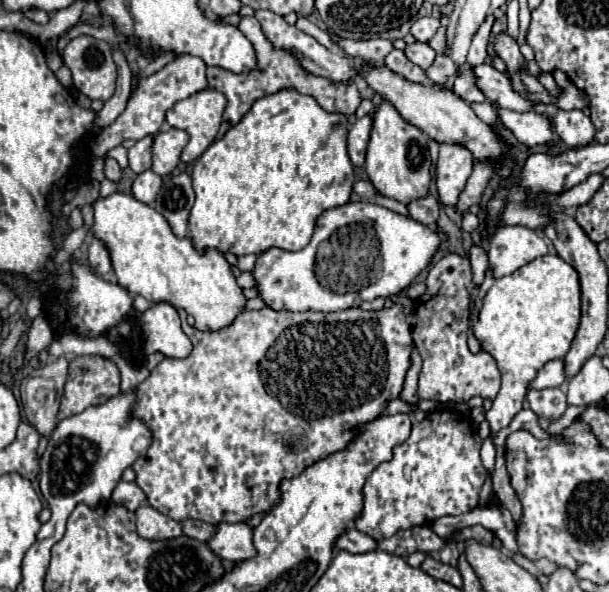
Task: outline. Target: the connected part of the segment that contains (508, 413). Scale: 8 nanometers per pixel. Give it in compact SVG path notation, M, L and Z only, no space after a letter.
M558 254L536 258L534 262L502 278L494 278L492 270L488 268L484 282L478 288L470 318L474 336L482 350L496 360L502 374L500 392L492 408L486 412L486 420L490 422L490 436L482 444L482 464L486 472L492 474L496 462L494 434L506 428L522 410L524 396L538 370L550 360L564 358L570 350L580 322L578 274Z

